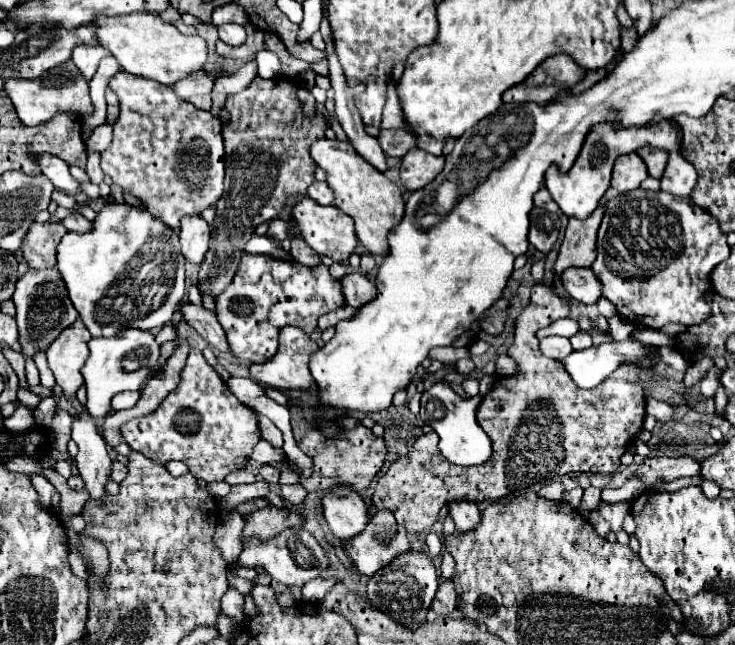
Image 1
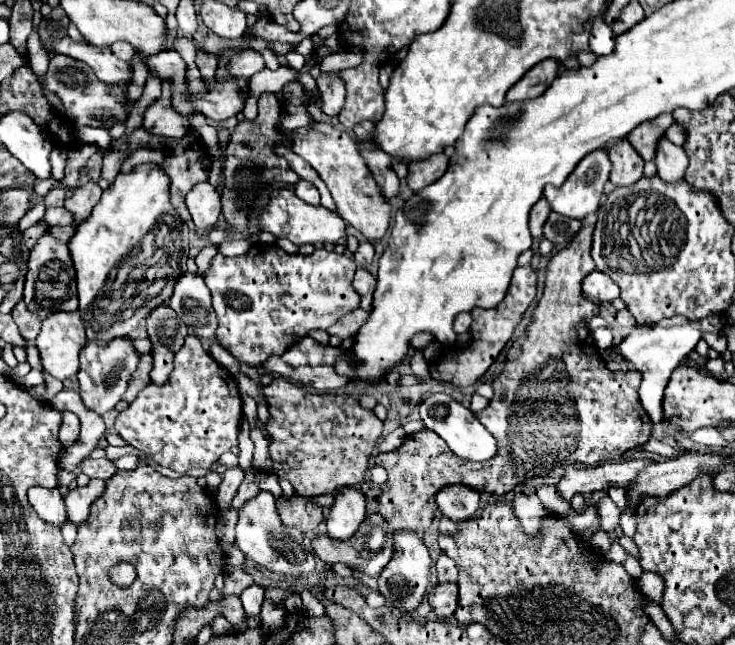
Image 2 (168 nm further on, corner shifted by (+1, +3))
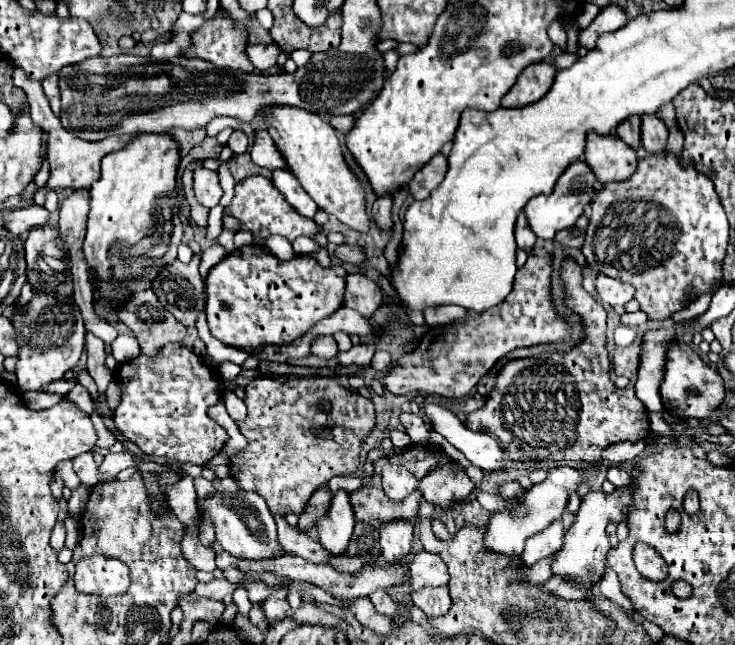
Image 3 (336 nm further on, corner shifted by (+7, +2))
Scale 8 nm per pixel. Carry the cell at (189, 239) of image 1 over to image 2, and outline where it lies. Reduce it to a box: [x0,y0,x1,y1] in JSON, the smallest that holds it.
[186,181,222,237]

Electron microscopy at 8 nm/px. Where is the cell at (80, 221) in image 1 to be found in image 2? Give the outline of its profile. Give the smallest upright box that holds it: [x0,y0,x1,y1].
[44,207,72,227]

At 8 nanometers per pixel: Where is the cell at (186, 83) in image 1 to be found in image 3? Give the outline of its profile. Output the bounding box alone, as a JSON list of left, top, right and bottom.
[246,44,280,70]

